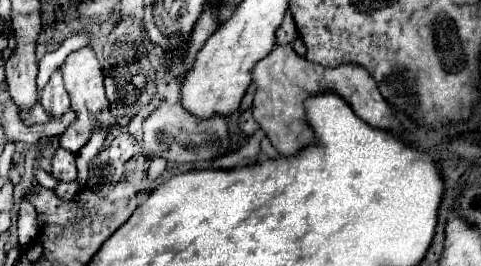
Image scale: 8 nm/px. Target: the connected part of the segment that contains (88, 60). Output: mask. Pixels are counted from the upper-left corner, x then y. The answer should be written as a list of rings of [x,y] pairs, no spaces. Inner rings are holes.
[[[86,46],[86,48],[72,52],[66,58],[66,62],[62,64],[62,76],[64,76],[64,86],[66,86],[70,97],[71,108],[76,112],[76,120],[60,136],[60,146],[76,154],[82,146],[86,146],[86,142],[90,140],[92,132],[98,126],[108,134],[116,122],[108,110],[108,100],[104,94],[104,74],[102,74],[102,68],[100,68],[92,48]]]

